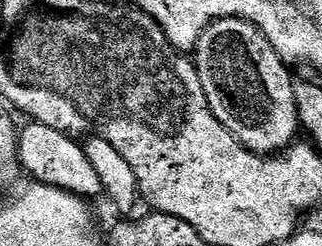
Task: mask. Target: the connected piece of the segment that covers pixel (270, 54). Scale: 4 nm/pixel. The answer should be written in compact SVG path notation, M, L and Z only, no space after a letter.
M228 16L225 20L209 24L197 43L195 63L199 82L203 82L203 94L207 94L207 102L215 118L219 118L221 125L245 148L258 154L276 154L284 152L298 139L299 125L293 89L295 77L289 73L292 72L290 65L279 58L271 42L267 42L265 35L251 22Z

